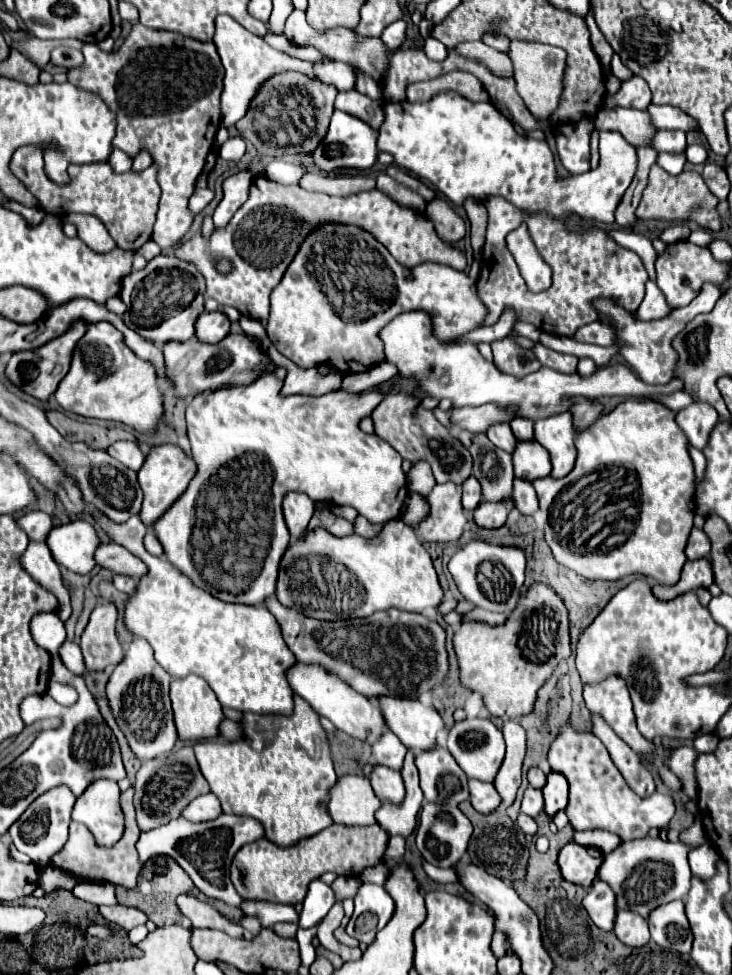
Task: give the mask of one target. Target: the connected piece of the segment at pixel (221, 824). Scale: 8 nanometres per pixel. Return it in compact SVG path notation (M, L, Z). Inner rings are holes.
M220 815L218 819L206 823L192 823L186 821L184 817L178 817L158 829L142 831L136 849L140 855L140 863L146 863L150 857L158 857L158 855L174 857L174 861L178 861L178 865L188 873L188 877L206 897L220 899L228 905L238 907L242 903L242 897L236 893L228 877L228 865L242 845L252 843L260 837L262 837L262 825L250 817Z

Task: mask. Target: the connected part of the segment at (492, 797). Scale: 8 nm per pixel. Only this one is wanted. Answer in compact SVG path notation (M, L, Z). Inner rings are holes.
M470 779L468 789L470 789L470 803L476 811L490 813L500 805L500 795L496 793L492 783L482 783L482 781Z

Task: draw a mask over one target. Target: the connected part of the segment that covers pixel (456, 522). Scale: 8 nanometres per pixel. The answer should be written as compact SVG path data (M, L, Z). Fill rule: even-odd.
M454 483L436 485L432 493L426 495L430 513L416 527L422 541L454 543L460 539L462 529L466 525L466 515L460 505L460 495L462 489L460 485Z

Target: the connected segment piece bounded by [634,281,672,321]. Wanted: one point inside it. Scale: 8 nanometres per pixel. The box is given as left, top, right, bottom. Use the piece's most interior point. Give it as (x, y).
(654, 306)

